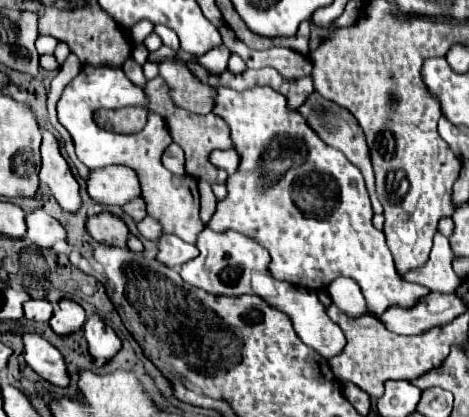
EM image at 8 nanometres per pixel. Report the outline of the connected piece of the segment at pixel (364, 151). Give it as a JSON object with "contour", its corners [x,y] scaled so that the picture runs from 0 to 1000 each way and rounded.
{"contour":[[[665,221],[652,240],[648,254],[635,259],[635,273],[648,278],[648,288],[657,288],[657,297],[670,307],[670,317],[708,355],[733,365],[742,374],[742,384],[751,393],[759,393],[759,403],[772,412],[776,432],[780,432],[780,446],[785,446],[785,460],[789,460],[789,475],[793,475],[793,494],[802,508],[814,508],[814,489],[806,484],[802,475],[802,460],[797,460],[797,408],[793,408],[793,388],[789,388],[789,360],[785,360],[785,345],[780,345],[780,326],[768,307],[763,293],[742,293],[746,288],[746,273],[733,264],[733,259],[721,259],[712,245],[699,245],[691,240],[678,221]]]}

